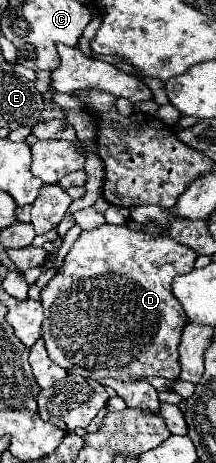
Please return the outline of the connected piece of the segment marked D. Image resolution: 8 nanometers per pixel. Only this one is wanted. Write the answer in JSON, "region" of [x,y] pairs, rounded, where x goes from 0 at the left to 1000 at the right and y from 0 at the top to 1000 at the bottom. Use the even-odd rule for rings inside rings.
{"region":[[[505,482],[384,499],[301,555],[301,572],[273,581],[264,598],[245,598],[190,629],[190,654],[218,672],[218,689],[199,693],[199,737],[227,771],[292,797],[431,823],[486,814],[551,823],[625,823],[662,814],[829,819],[838,788],[819,749],[866,680],[792,633],[792,611],[819,594],[894,585],[903,559],[903,538],[819,525],[782,508],[699,512],[699,503]]]}

